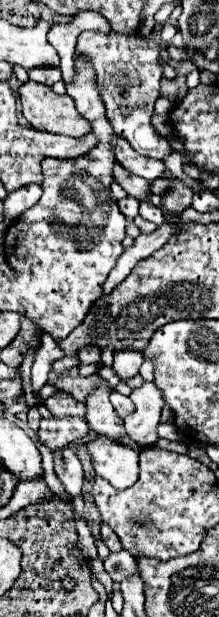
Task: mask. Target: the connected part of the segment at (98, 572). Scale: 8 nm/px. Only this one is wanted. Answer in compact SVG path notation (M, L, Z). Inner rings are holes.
M99 557L90 561L90 570L91 575L98 579L98 581L104 586L108 598L111 598L113 580L105 571L103 561Z

